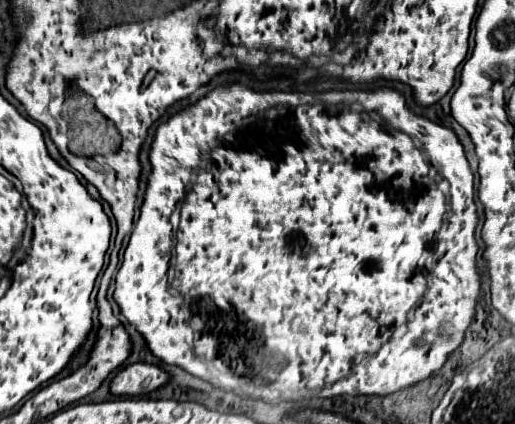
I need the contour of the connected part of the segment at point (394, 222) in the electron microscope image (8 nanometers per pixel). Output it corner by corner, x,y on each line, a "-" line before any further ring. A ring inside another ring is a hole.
232,82
232,84
228,84
228,86
216,86
216,88
212,88
206,96
202,96
198,102
194,102
194,104
190,104
190,106
178,110
178,112
172,114
166,122
160,122
160,124
156,126
154,140
152,140
152,146
150,146
150,164
152,164
152,170
150,170
150,174
148,174
146,194
144,194
144,202
142,202
142,206
140,206
140,218
138,218
138,222
136,222
138,228
134,226
134,230
136,230
136,232
134,232
134,240
132,240
132,234
130,234
128,246
126,246
126,250
124,250
124,262
122,262
122,266
120,266
120,270
116,272
116,278
114,278
114,280
116,280
114,300
116,300
116,294
118,294
118,306
120,306
122,316
142,334
142,338
146,340
146,344
150,344
152,354
154,354
154,356
160,356
166,364
180,366
180,368
186,370
188,374
192,374
192,376
196,376
196,378
202,378
202,380
208,380
208,382
212,382
212,384
218,386
218,388
232,390
234,394
242,396
242,398
264,400
264,402
278,404
278,402
288,402
288,400
292,400
292,402
296,402
296,400
302,402
302,400
308,400
308,398
336,398
336,396
344,396
344,394
350,394
350,396
388,396
388,394
394,394
394,392
398,392
398,390
402,390
402,388
408,388
408,386
414,386
414,384
418,384
418,382
422,382
422,380
428,380
434,372
438,372
438,370
444,366
444,362
448,360
448,356
450,356
454,350
460,348
460,344
462,344
462,340
464,340
464,334
466,334
466,330
468,330
468,326
470,326
470,322
472,322
472,318
474,318
474,314
476,314
476,302
478,302
478,296
480,296
480,290
482,290
482,270
478,268
478,260
476,260
480,246
478,246
476,236
474,236
476,226
478,226
478,214
476,214
476,204
474,204
474,176
472,176
470,164
468,164
468,160
466,160
464,146
460,144
460,140
458,140
458,136
454,134
454,130
450,130
450,128
446,128
446,126
442,126
442,124
436,124
436,122
432,122
432,120
428,120
428,118
418,116
416,112
412,112
412,110
408,108
406,98
404,98
402,92
388,87
376,88
370,91
344,90
344,92
336,92
336,90
334,90
330,92
320,92
318,94
298,91
284,92
278,90
260,92
258,90
252,90
252,88
248,88
248,86
244,86
242,82
-
334,94
346,94
346,98
356,98
354,102
356,102
356,104
363,104
365,110
354,108
350,102
342,102
342,104
332,102
332,100
336,100
-
234,122
236,122
236,132
234,132
234,136
230,136
230,140
226,140
222,146
218,146
218,144
220,144
220,138
222,138
224,134
235,130
-
204,156
208,158
208,162
198,170
196,182
194,182
194,186
190,188
190,192
186,194
186,190
188,190
188,186
190,186
190,182
192,182
194,168
200,166
200,162
204,160
-
432,166
438,168
438,172
440,172
442,178
448,178
448,182
450,182
450,186
452,186
452,196
458,196
458,202
452,200
452,196
450,196
450,210
448,210
448,196
442,194
442,192
436,188
436,180
428,176
428,172
430,172
-
182,198
184,198
184,202
182,202
182,208
180,208
180,224
178,224
178,230
176,230
176,246
174,246
174,256
176,256
176,258
174,258
174,282
172,282
172,288
174,288
176,292
172,292
172,290
169,290
168,284
168,262
170,262
170,258
172,258
170,248
172,248
172,238
175,238
175,236
173,235
173,227
169,219
170,214
178,207
178,202
180,202
-
438,234
440,234
440,242
446,242
446,254
444,254
444,256
438,256
438,252
436,252
436,250
438,250
-
198,288
214,288
214,294
226,294
226,310
214,308
214,304
212,304
212,292
200,292
-
191,328
194,330
194,342
192,342
192,344
214,344
214,342
218,340
218,354
216,354
216,348
210,348
208,356
204,358
206,364
204,364
202,360
198,360
196,352
194,352
192,346
186,342
184,330
191,331

